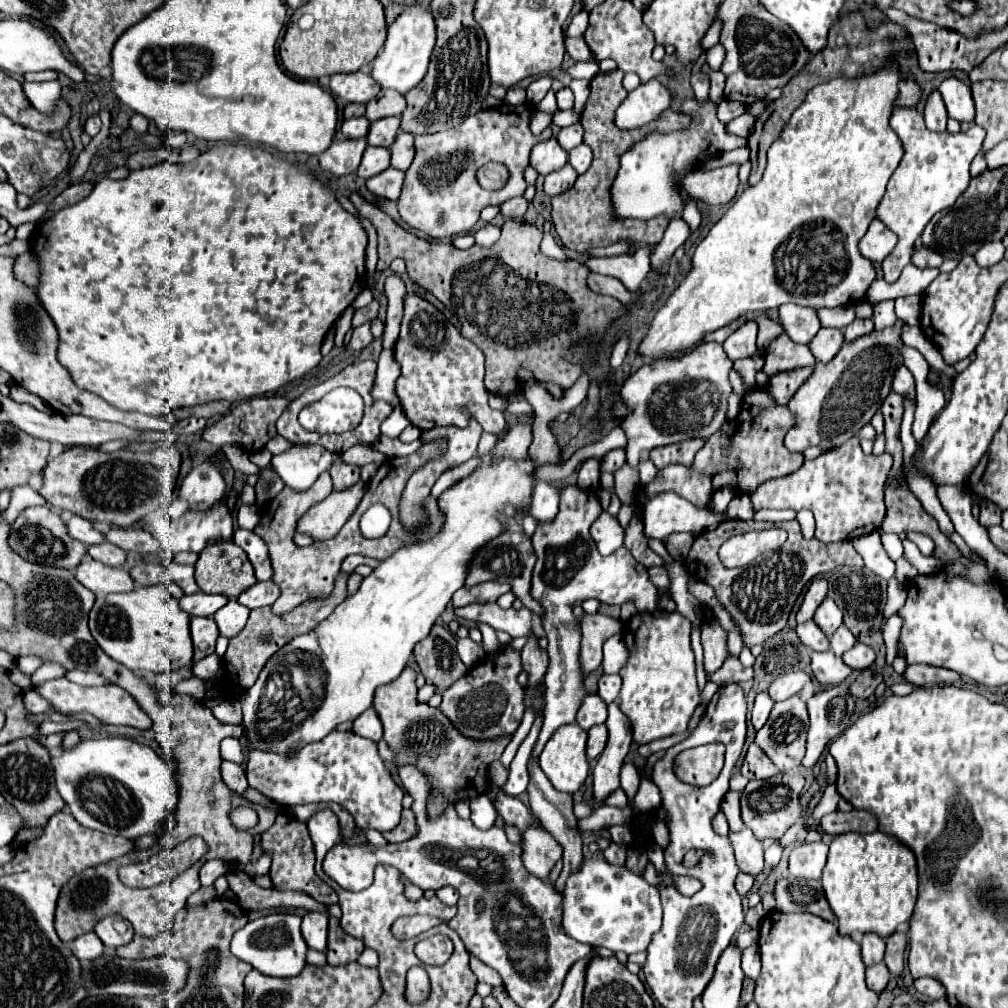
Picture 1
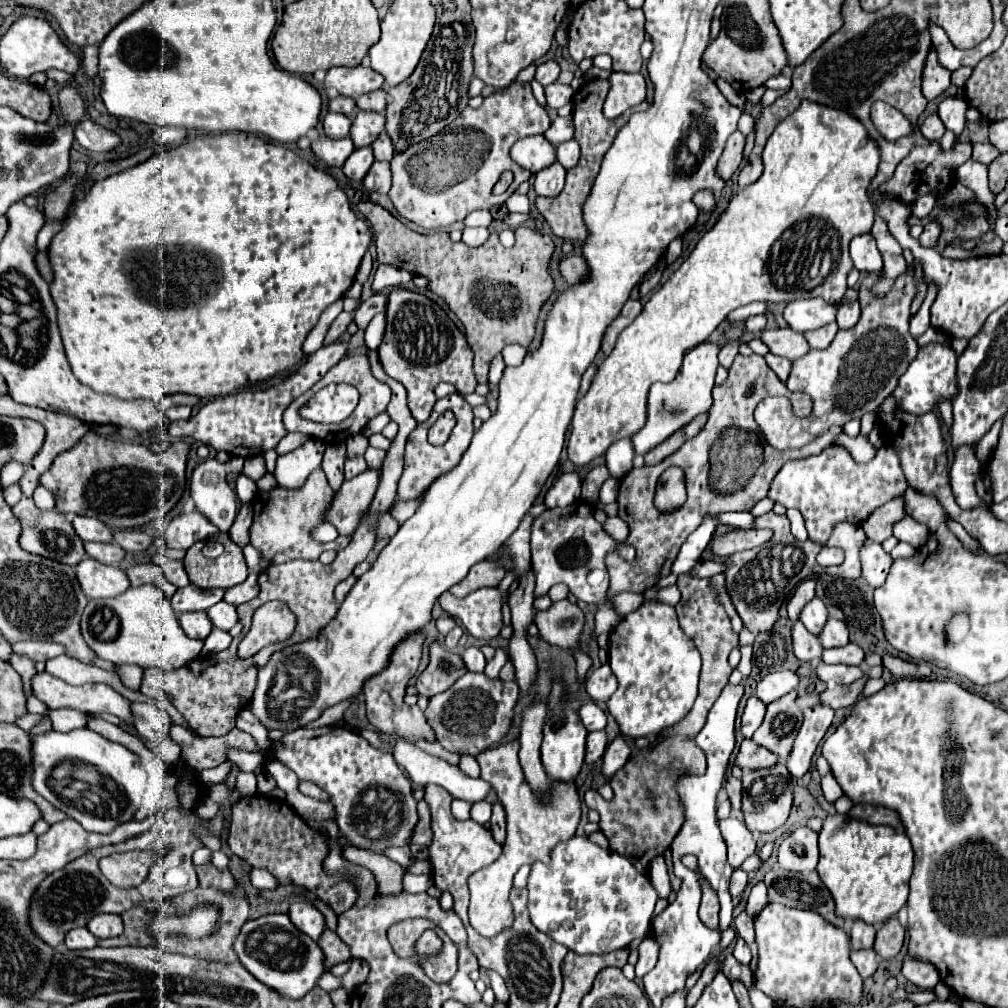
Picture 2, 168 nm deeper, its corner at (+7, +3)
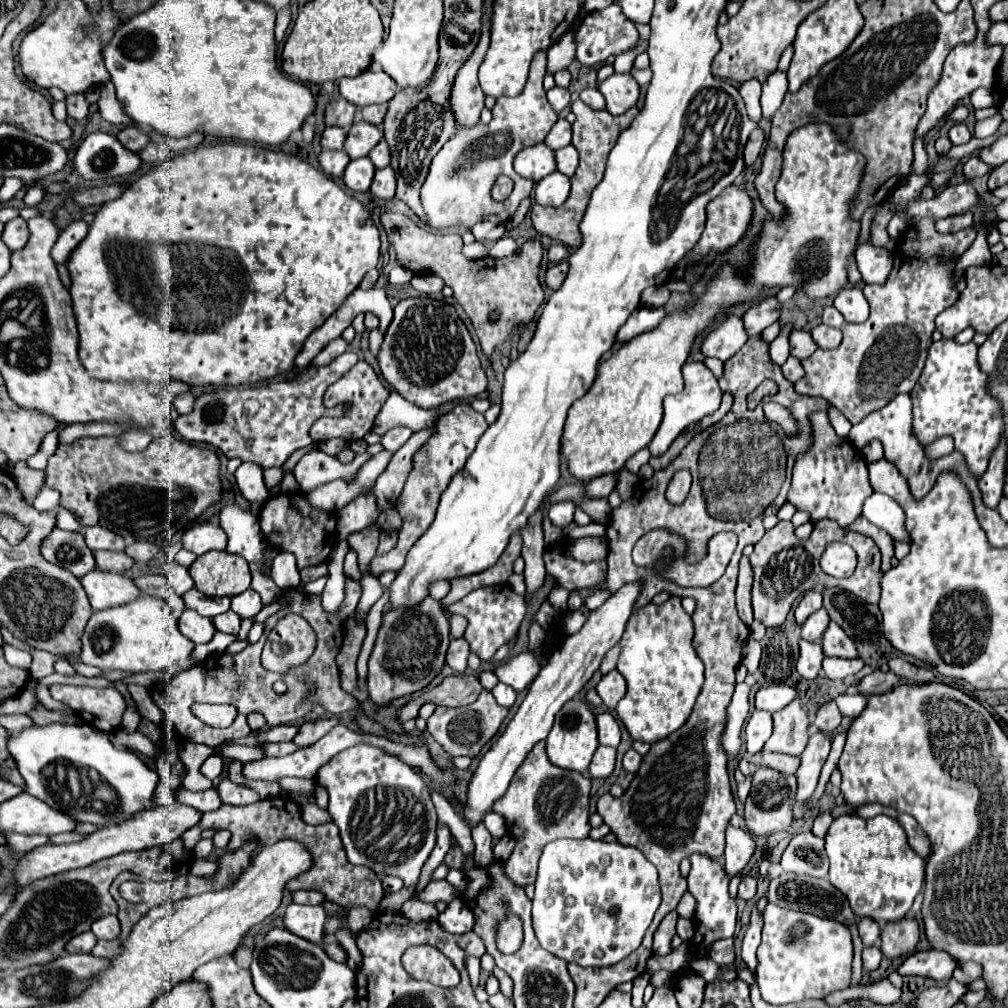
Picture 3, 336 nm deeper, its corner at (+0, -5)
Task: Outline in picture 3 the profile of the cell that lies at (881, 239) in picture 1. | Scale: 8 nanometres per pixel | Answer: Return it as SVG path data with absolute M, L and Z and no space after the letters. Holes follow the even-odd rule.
M861 244L855 252L857 268L863 276L865 284L881 284L887 280L893 268L893 254L885 248L877 248L873 244Z

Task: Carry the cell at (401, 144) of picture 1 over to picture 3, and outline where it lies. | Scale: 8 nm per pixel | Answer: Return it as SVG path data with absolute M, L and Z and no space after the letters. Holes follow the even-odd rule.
M381 140L381 144L377 144L377 148L373 148L373 152L369 152L369 158L373 160L375 168L385 168L389 166L391 154L389 154L389 146L385 140Z

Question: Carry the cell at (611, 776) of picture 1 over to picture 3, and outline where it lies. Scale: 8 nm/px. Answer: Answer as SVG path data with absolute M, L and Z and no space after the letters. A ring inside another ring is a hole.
M633 748L627 750L625 756L623 756L623 768L627 772L637 772L639 770L639 764L641 764L641 756Z

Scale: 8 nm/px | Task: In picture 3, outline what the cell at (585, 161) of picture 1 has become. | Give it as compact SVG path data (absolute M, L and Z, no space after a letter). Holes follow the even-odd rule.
M565 146L555 152L555 160L557 160L557 170L571 178L579 166L579 152L575 146Z

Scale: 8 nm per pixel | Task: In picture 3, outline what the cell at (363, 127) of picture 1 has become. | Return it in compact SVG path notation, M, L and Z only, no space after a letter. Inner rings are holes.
M327 126L321 134L321 146L331 148L331 150L341 150L345 136L347 136L347 130L343 130L339 126Z

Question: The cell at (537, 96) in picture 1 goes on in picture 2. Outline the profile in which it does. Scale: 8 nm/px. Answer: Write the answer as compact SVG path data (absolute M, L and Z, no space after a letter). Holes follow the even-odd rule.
M548 60L544 64L538 66L536 70L536 80L542 84L542 86L548 86L550 82L556 82L558 80L558 74L560 74L560 66L556 60Z

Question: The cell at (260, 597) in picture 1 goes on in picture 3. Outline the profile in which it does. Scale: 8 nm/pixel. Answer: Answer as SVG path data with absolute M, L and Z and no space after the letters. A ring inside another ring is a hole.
M253 588L231 598L231 610L239 614L239 618L253 618L261 608L263 608L261 596Z

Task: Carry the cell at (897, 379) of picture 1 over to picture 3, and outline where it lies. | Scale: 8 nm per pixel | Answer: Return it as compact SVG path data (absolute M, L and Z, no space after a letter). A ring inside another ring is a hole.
M947 338L933 342L923 374L911 392L911 400L915 434L919 440L931 444L943 434L953 436L955 450L965 456L969 472L981 478L989 462L989 452L993 452L1001 438L1003 416L999 402L985 392L985 374L977 368L977 346L973 342L957 344Z

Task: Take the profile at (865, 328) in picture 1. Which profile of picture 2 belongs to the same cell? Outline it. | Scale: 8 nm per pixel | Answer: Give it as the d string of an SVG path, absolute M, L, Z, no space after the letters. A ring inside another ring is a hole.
M850 300L850 302L842 302L838 306L838 314L836 314L836 322L840 328L850 328L860 320L860 304L858 300Z

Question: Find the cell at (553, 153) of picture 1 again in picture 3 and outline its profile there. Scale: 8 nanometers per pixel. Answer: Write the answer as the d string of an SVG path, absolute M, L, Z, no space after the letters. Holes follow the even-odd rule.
M545 142L529 146L515 156L515 170L523 178L531 178L531 180L539 182L557 170L555 152Z

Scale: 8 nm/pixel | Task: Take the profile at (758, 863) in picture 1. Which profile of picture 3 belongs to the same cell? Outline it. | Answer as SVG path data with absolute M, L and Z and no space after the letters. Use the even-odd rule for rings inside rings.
M727 826L727 846L725 846L725 856L723 856L723 864L729 876L741 872L747 862L753 858L755 854L755 842L753 836L747 830L735 828L735 826Z

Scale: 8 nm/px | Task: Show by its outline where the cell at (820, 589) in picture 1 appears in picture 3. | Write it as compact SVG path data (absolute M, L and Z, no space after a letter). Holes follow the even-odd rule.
M807 592L803 596L803 600L799 602L797 610L795 610L795 620L797 624L803 624L807 620L807 616L811 616L815 610L821 608L821 594L819 592Z

